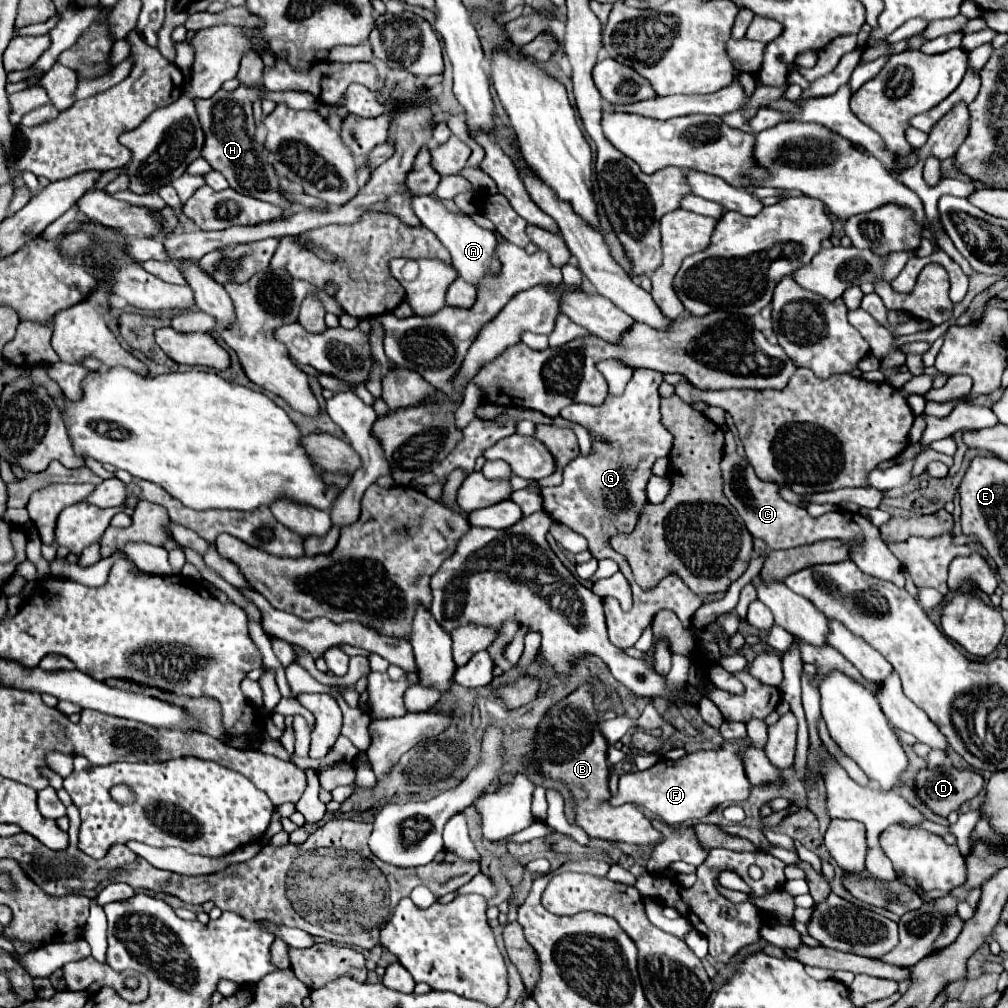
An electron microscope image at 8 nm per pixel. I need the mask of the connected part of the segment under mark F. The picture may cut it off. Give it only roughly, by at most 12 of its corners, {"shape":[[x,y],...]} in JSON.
{"shape":[[724,739],[624,773],[612,805],[638,805],[670,827],[744,801],[742,753]]}

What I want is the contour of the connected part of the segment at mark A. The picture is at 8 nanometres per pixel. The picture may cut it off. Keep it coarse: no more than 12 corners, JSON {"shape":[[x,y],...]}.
{"shape":[[430,195],[412,209],[464,281],[496,273],[494,233]]}

